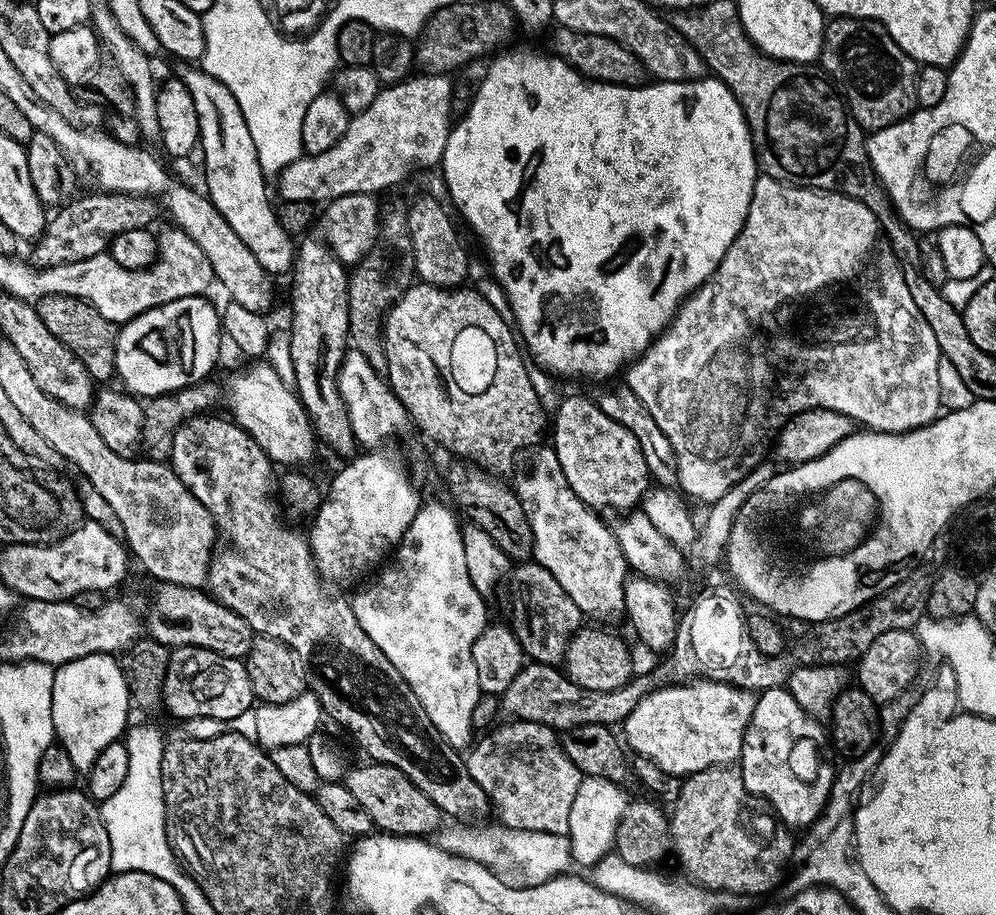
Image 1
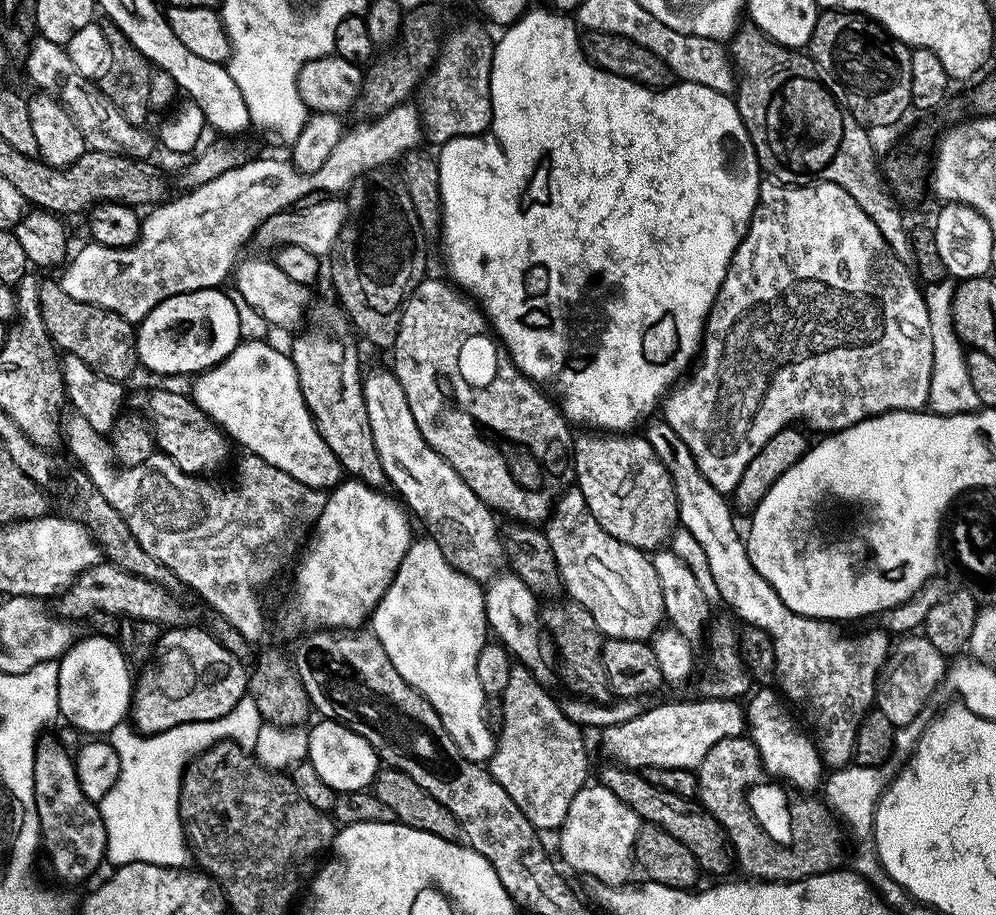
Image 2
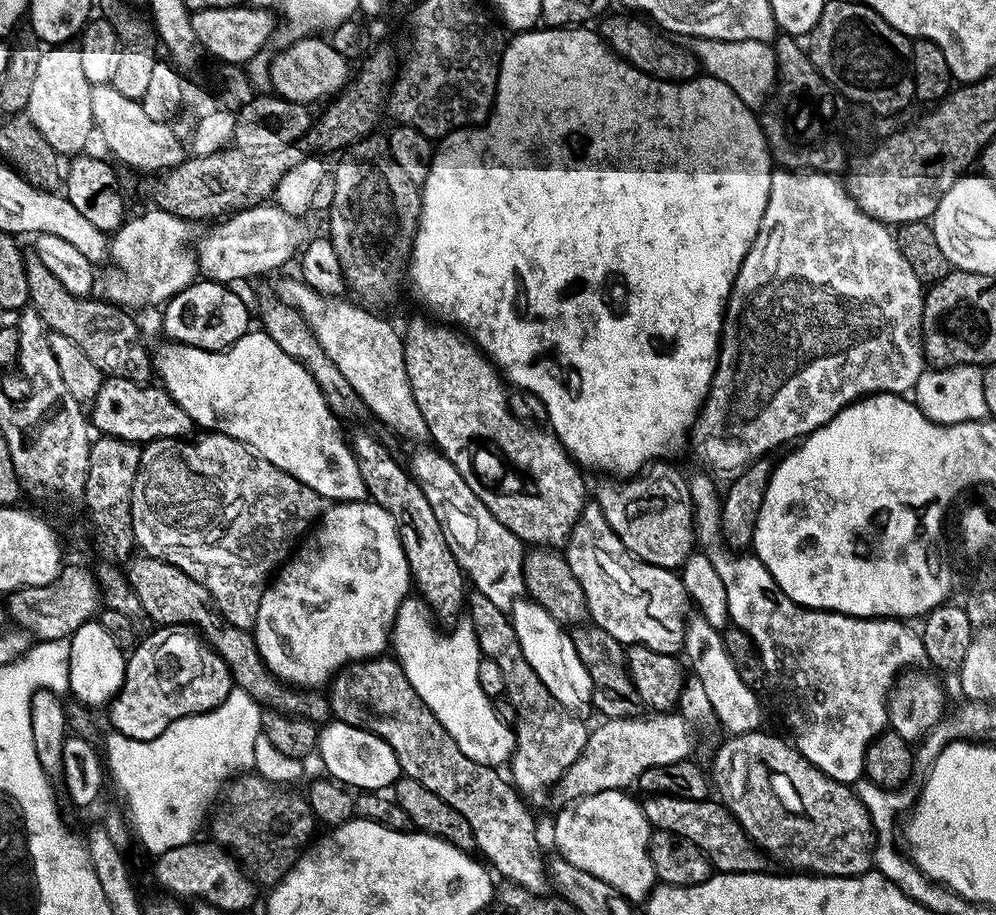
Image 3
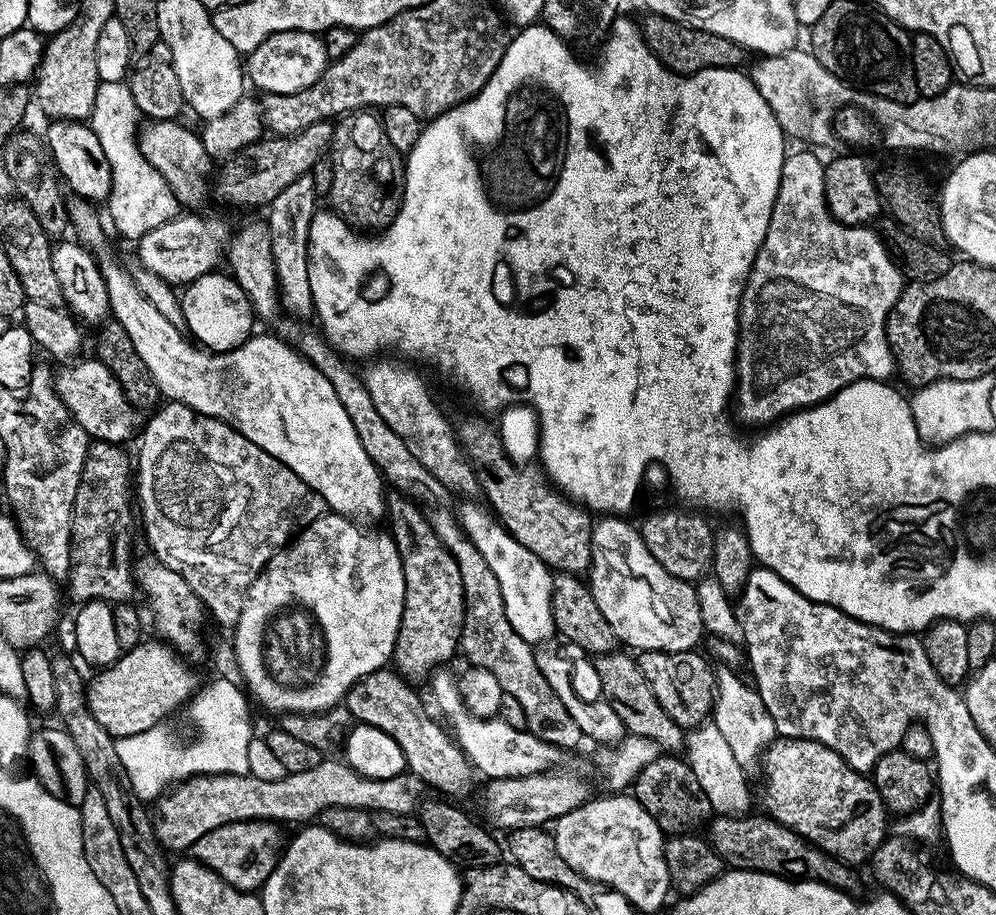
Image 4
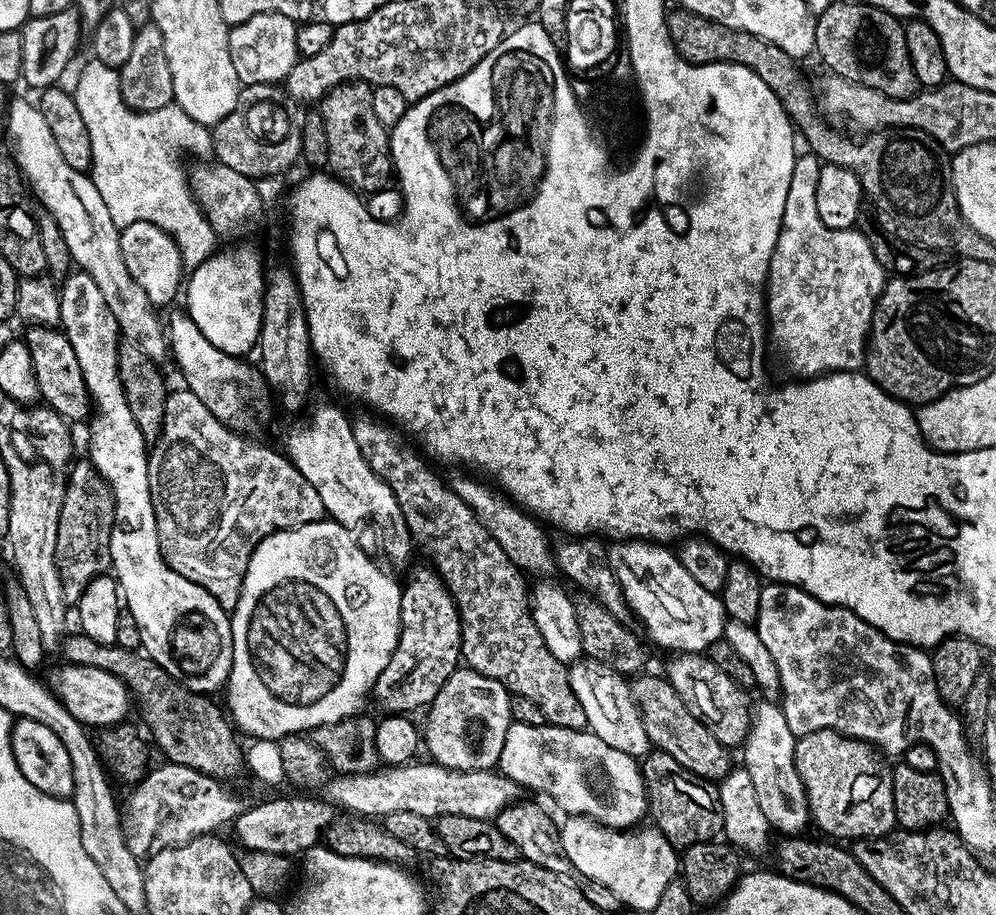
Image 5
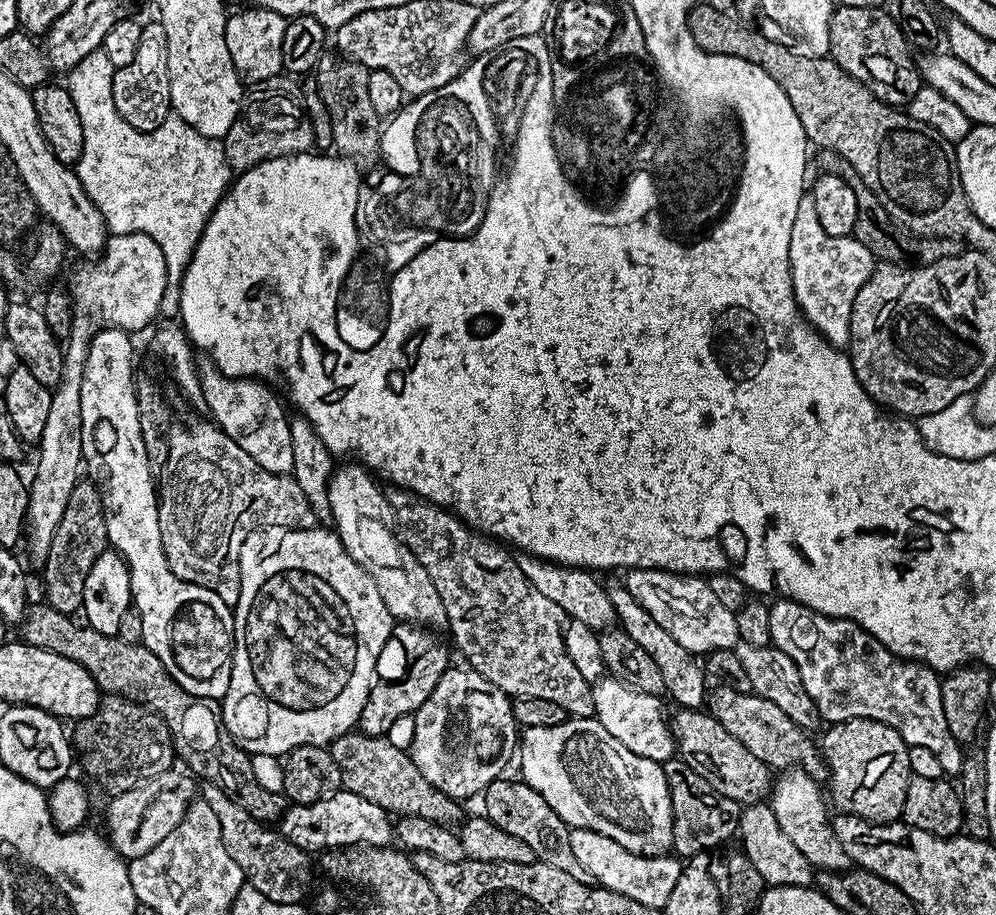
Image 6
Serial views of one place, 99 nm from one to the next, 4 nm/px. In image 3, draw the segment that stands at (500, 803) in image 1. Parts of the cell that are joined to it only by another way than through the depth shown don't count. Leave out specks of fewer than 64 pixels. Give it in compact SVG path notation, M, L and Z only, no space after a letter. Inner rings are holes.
M473 591L466 600L466 616L478 638L481 657L485 660L498 662L498 670L502 670L502 678L504 679L504 692L506 697L508 696L509 702L512 703L513 710L516 711L516 724L514 720L516 749L513 750L510 761L511 783L516 791L525 797L536 796L539 792L546 791L548 787L549 791L553 786L559 784L564 777L565 770L582 754L588 741L589 725L584 725L584 720L579 715L568 712L566 706L562 706L561 702L558 702L557 698L554 698L554 695L546 690L546 686L542 684L537 674L534 674L534 670L530 668L526 658L523 657L509 617L498 606L494 606L494 602L490 602L490 598L486 598L481 592Z

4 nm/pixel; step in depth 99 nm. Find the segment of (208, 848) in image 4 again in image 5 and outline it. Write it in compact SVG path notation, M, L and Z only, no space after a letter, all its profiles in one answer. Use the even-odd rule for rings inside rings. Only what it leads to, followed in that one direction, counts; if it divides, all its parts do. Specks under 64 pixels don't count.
M306 794L292 795L296 796L264 800L253 808L252 805L245 807L234 821L241 849L292 858L295 857L295 852L303 854L321 843L324 832L334 819L333 805L323 798L310 800Z

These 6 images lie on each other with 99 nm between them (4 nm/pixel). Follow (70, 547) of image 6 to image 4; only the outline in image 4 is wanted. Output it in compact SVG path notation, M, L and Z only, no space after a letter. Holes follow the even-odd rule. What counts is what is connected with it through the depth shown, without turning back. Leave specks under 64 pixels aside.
M92 440L86 450L86 458L82 466L82 474L78 482L78 494L74 494L74 510L72 511L72 549L70 550L70 570L66 587L70 595L76 599L76 602L87 602L89 600L107 600L109 602L124 602L129 599L132 588L134 592L134 559L132 560L132 520L134 524L134 506L128 502L128 492L130 496L130 464L128 468L128 456L124 453L125 449L118 444L102 442L101 440Z

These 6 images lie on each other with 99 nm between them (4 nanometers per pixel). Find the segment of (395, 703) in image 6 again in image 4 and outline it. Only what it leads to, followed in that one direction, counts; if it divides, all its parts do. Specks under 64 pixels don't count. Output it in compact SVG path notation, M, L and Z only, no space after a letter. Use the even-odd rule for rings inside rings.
M392 494L386 500L386 520L392 523L390 535L396 544L396 549L402 562L402 574L404 575L404 609L402 610L402 622L396 639L394 653L394 668L405 680L417 682L427 681L452 655L457 655L460 648L460 639L464 629L464 587L462 586L462 574L458 570L458 562L446 550L446 546L434 534L430 522L424 517L424 511L407 496Z

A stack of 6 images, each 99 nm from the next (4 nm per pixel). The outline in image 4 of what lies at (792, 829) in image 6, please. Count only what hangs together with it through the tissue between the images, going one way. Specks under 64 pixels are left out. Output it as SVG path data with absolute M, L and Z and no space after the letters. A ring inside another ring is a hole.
M717 667L714 680L712 722L726 738L742 769L752 772L752 769L759 767L761 756L767 751L769 745L777 739L778 733L774 720L766 710L760 693L749 683L747 685L742 682L743 679L737 673L728 668Z

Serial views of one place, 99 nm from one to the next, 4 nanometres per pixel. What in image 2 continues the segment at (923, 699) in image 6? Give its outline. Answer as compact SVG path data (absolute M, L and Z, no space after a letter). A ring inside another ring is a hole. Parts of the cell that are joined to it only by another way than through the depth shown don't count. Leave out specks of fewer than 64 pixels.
M663 422L650 425L646 437L672 479L679 523L690 530L702 550L706 550L710 574L718 585L720 600L728 603L743 623L758 626L770 634L774 642L775 683L780 683L779 691L790 704L792 699L791 707L800 708L799 715L808 719L807 727L820 750L820 759L832 770L853 763L856 729L873 707L878 677L889 658L889 633L877 630L864 632L861 636L843 636L833 621L815 620L813 616L790 610L790 606L778 598L774 586L754 570L745 537L742 532L740 536L732 521L734 508L729 497L706 482L696 469L690 450L686 450L686 442L682 442L676 431Z

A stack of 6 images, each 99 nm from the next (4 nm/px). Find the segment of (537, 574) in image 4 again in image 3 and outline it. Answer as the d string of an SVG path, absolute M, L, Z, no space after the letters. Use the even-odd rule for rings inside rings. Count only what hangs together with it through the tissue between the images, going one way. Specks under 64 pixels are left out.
M428 446L417 447L420 449L412 456L410 471L422 494L426 494L426 502L430 502L430 510L434 510L446 534L450 554L454 554L458 566L475 591L490 598L494 606L502 610L511 609L524 592L525 545L513 532L506 530L506 526L502 526L502 522L498 522L498 518L494 518L494 514L490 514L482 502L478 502L478 494L474 494L474 490L462 482L462 474L454 470L441 452L424 447Z

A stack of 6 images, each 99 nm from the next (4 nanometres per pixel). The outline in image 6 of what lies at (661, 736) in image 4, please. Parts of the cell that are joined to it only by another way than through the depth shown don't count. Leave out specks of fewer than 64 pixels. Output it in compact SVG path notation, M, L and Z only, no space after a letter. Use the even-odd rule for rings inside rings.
M680 708L671 713L670 727L672 735L676 737L676 752L694 774L702 774L718 794L726 794L726 798L735 800L741 806L763 801L769 795L774 783L773 773L767 764L762 763L730 730L722 726L712 717L711 711L695 708Z

